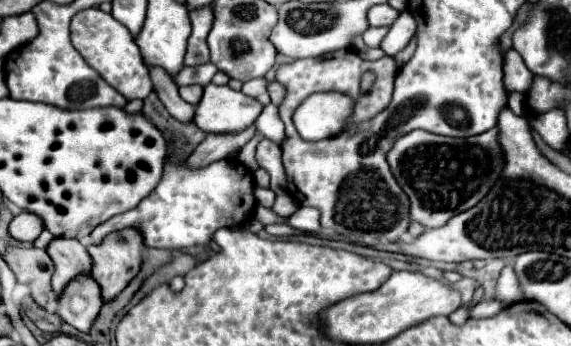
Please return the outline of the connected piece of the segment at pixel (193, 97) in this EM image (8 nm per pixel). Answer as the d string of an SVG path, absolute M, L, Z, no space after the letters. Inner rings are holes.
M188 85L188 87L180 87L180 97L190 103L190 105L196 105L202 97L202 85Z

